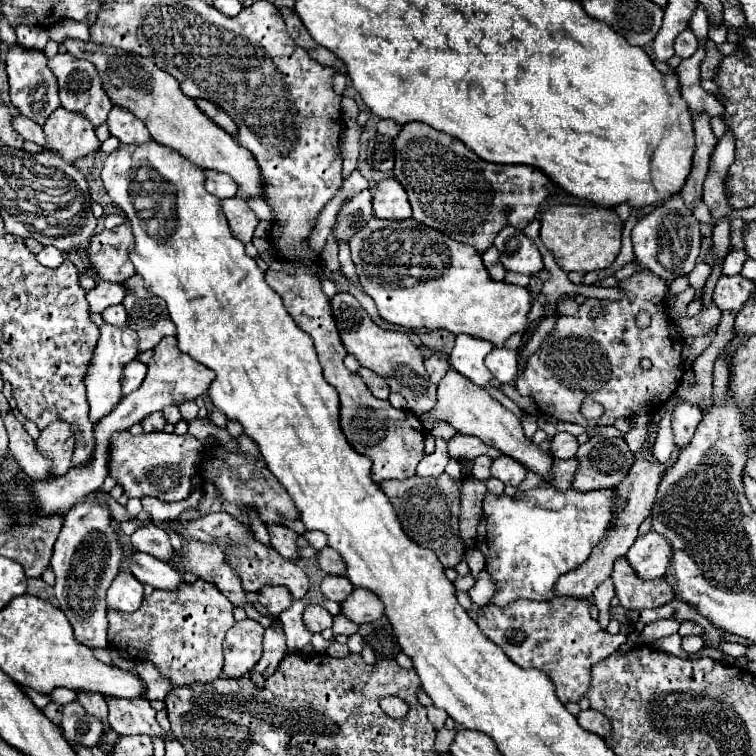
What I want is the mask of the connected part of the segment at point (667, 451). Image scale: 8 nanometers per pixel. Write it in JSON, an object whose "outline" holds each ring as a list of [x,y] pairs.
{"outline":[[[670,404],[665,405],[667,411],[663,419],[659,422],[658,440],[656,440],[656,458],[660,462],[666,462],[674,450],[674,442],[672,442],[672,429],[671,429],[671,415],[673,406]]]}

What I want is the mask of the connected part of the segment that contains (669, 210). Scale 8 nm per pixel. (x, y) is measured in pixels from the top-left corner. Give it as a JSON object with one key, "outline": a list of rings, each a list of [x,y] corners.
{"outline":[[[676,194],[636,222],[632,230],[632,244],[636,260],[644,268],[658,274],[666,282],[672,282],[676,276],[690,274],[696,264],[700,252],[700,222],[694,218],[692,210],[686,208],[680,194]]]}

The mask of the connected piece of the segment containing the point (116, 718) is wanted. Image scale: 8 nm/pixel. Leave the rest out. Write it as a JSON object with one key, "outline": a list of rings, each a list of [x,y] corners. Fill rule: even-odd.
{"outline":[[[110,698],[108,722],[118,734],[146,734],[150,738],[168,740],[168,734],[156,722],[156,710],[146,698]]]}

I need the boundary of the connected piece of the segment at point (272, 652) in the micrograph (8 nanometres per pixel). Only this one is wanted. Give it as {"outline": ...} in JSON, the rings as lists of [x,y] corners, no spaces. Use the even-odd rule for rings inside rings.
{"outline":[[[272,618],[272,626],[268,626],[266,634],[264,634],[262,658],[254,666],[254,670],[260,672],[264,678],[270,676],[272,670],[278,668],[284,654],[286,654],[286,636],[284,636],[284,630],[282,630],[282,622],[278,618]]]}

